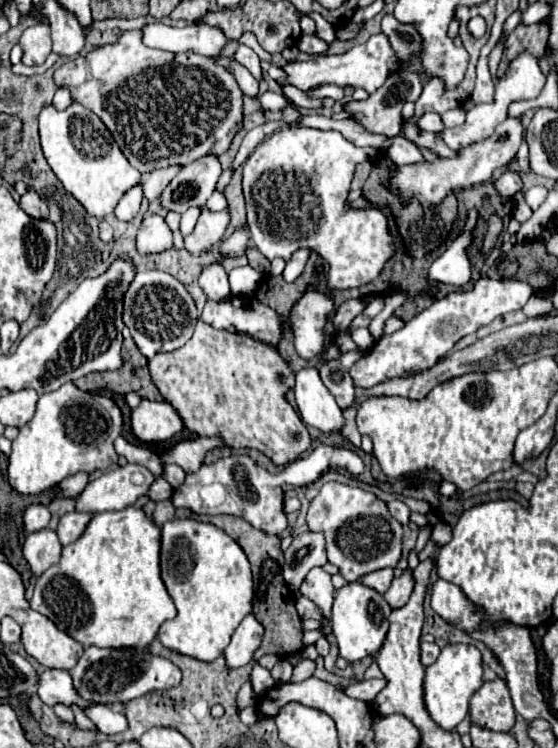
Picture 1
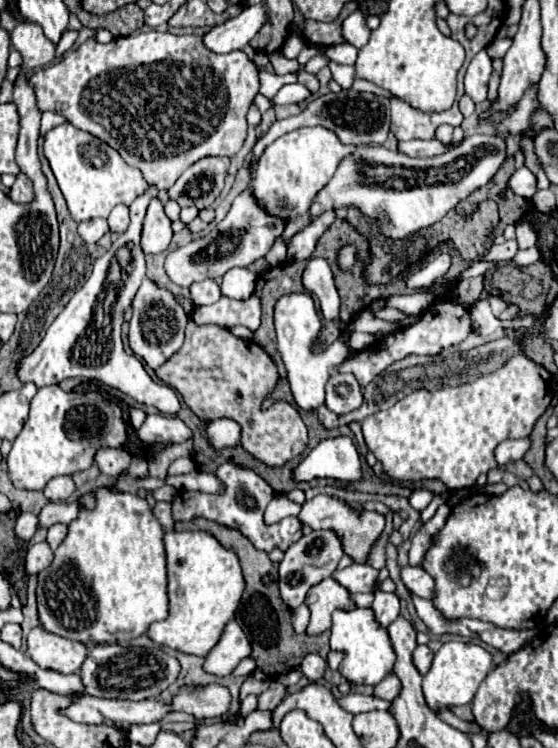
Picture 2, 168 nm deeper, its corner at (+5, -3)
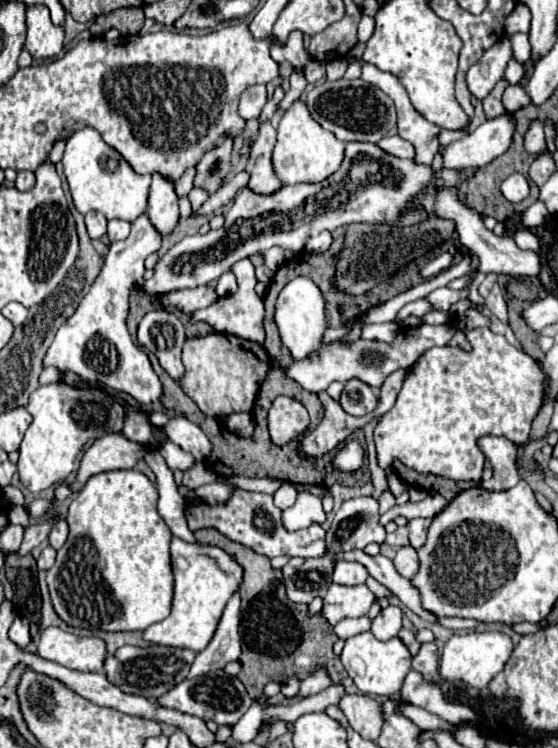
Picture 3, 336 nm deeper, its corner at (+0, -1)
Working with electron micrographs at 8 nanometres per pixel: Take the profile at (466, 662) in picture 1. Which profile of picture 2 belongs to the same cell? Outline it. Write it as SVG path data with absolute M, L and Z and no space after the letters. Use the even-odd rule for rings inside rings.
M446 642L442 648L434 654L432 666L428 674L424 676L424 696L432 712L450 710L452 706L464 706L470 704L480 682L490 672L492 656L478 644L464 644L464 642Z

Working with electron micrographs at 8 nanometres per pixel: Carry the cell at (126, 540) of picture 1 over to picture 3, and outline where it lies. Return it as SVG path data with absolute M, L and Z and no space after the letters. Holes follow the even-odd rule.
M109 470L109 472L101 472L101 474L91 476L87 480L87 484L83 486L83 490L69 504L67 524L69 524L69 538L63 544L63 548L57 550L57 560L55 560L53 568L47 570L47 586L51 592L51 602L53 602L53 608L61 620L65 620L69 626L75 626L75 628L89 628L89 630L103 630L103 632L127 632L127 630L145 630L147 626L169 616L171 598L173 598L173 574L171 574L171 560L169 560L169 542L171 542L173 534L157 512L157 488L143 472L139 472L139 470Z

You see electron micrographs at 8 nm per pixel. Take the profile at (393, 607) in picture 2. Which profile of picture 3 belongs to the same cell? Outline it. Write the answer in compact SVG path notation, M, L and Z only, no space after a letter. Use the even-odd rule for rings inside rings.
M387 606L385 610L381 610L381 614L373 620L371 624L371 632L377 640L391 640L399 634L401 630L401 610L397 606Z

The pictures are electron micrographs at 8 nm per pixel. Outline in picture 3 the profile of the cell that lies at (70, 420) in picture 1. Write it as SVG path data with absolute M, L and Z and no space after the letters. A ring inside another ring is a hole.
M55 382L39 386L27 404L27 412L33 416L25 438L19 448L19 476L27 490L41 492L57 482L67 480L75 470L77 456L87 444L105 436L107 432L121 432L123 428L123 408L99 388L73 388L65 382ZM119 420L119 430L117 428Z

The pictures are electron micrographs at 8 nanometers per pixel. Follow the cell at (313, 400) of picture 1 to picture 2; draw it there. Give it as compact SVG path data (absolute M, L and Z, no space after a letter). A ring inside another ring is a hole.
M308 292L282 296L274 310L274 322L276 322L276 334L278 334L278 348L280 348L284 366L288 370L288 382L290 382L294 402L298 404L300 410L306 410L306 412L312 412L324 406L324 384L328 376L336 370L336 366L348 358L348 346L344 336L332 342L326 350L318 348L314 340L320 332L320 320L314 310L314 300L310 298Z

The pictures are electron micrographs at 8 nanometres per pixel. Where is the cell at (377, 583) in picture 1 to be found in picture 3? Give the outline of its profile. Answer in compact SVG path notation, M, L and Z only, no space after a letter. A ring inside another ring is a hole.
M335 562L333 568L333 582L335 584L345 584L345 586L355 586L355 584L365 584L369 572L365 570L365 566L357 564L357 562Z

